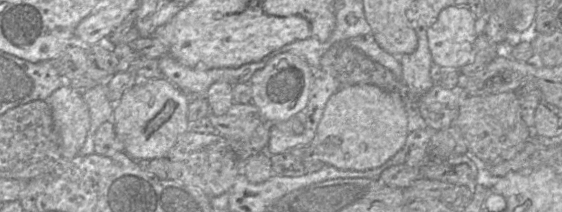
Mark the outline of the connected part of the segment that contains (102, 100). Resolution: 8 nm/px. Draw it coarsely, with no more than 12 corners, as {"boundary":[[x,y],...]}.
{"boundary":[[98,82],[82,97],[91,123],[79,154],[95,153],[94,138],[104,122],[114,124],[106,82]]}

